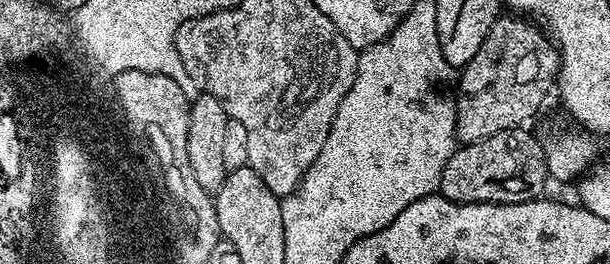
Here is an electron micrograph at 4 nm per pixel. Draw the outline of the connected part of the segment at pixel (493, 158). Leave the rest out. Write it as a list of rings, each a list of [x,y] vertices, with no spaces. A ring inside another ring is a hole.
[[[513,127],[475,143],[461,144],[440,173],[438,191],[453,203],[523,203],[539,198],[548,184],[546,158],[542,139],[526,130],[530,129]]]

